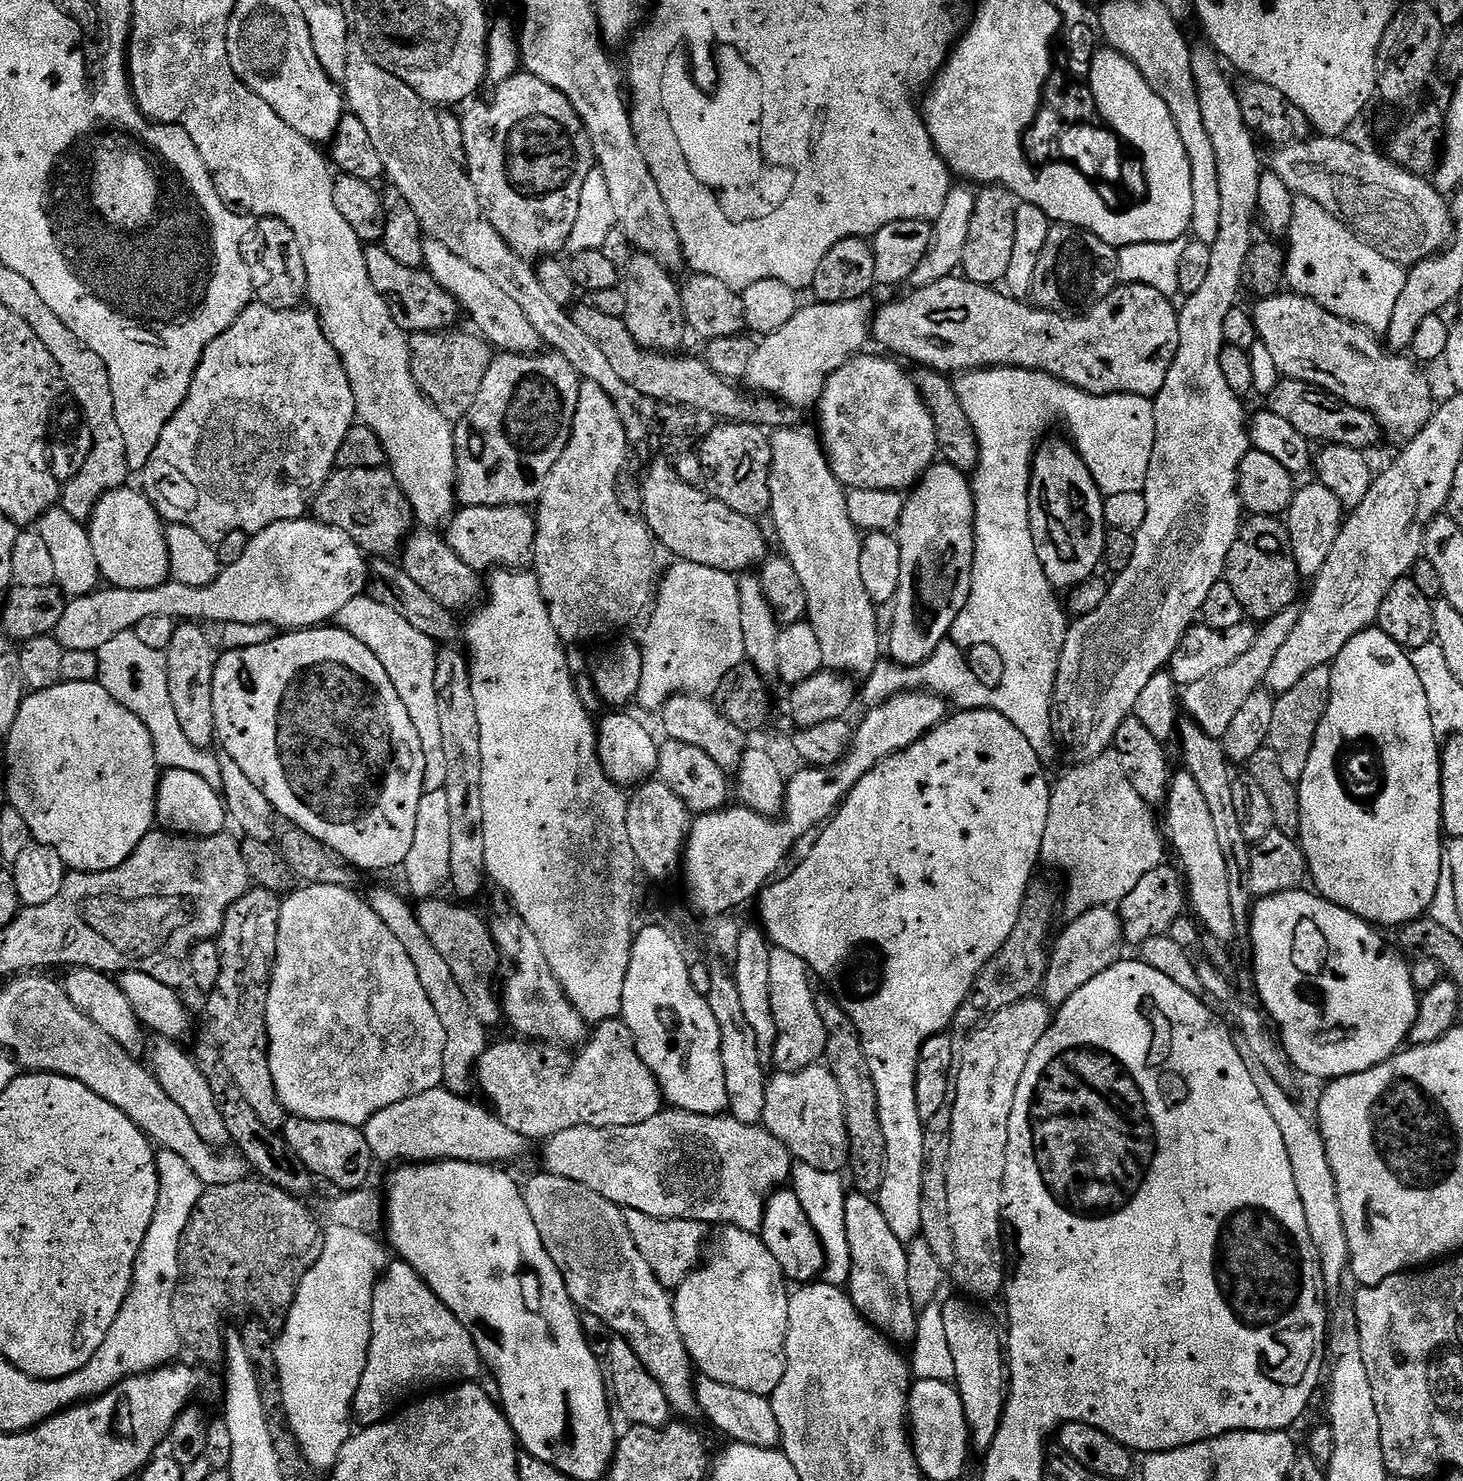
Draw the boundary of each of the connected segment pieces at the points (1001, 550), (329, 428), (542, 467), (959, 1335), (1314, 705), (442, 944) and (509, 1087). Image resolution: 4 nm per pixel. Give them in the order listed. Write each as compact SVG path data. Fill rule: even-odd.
M981 368L975 372L963 373L955 381L955 385L958 402L962 402L962 410L966 410L966 418L970 418L970 426L974 426L974 434L980 447L978 466L970 476L976 511L976 549L970 598L962 614L958 614L954 622L950 639L941 642L938 650L930 654L930 658L911 666L898 664L891 658L881 659L863 681L862 700L865 700L868 708L876 708L903 692L932 692L960 710L994 710L1010 718L1010 722L1018 726L1018 731L1026 737L1030 746L1034 746L1041 760L1051 762L1056 756L1056 744L1052 741L1056 675L1060 651L1070 627L1070 616L1062 607L1061 601L1060 604L1056 601L1057 593L1042 570L1038 554L1034 550L1028 497L1032 481L1032 458L1045 435L1043 432L1055 420L1061 420L1068 427L1067 435L1071 443L1076 445L1076 451L1086 462L1094 482L1105 496L1143 492L1146 474L1150 470L1150 454L1154 454L1154 403L1146 396L1095 396L1051 376L1048 372L1031 372L1028 368ZM976 644L990 646L1002 658L1004 677L999 688L986 686L978 679L978 674L970 670L965 650Z
M253 302L221 336L214 338L214 342L206 346L182 406L174 414L174 418L166 422L166 430L162 430L162 438L158 438L158 446L150 462L144 467L142 491L168 524L186 526L194 530L194 534L202 534L202 538L210 542L222 541L232 531L255 534L266 530L274 522L302 520L309 515L313 500L325 482L331 478L336 468L338 450L342 450L342 442L346 442L346 434L357 420L350 378L346 374L340 355L334 350L334 346L330 346L315 312L303 307L274 310L265 304Z
M555 354L544 355L497 355L490 370L486 370L486 378L482 378L482 390L474 406L470 406L468 413L455 421L456 498L463 507L519 508L535 505L546 486L546 478L550 478L558 458L562 458L570 442L582 379L566 358Z
M971 1299L943 1301L942 1322L946 1326L946 1343L950 1345L950 1355L954 1357L954 1386L960 1391L962 1408L966 1410L968 1434L972 1447L980 1454L987 1454L994 1438L998 1434L998 1426L1002 1422L1002 1414L1006 1403L1006 1344L1002 1339L1002 1328L992 1321L988 1312L983 1312L983 1307L977 1306Z
M1327 664L1318 666L1294 686L1294 690L1286 690L1276 696L1274 706L1274 722L1270 722L1270 734L1267 747L1278 754L1282 761L1282 770L1290 782L1299 785L1302 774L1306 774L1306 762L1310 762L1310 750L1314 750L1314 738L1318 726L1326 714L1326 706L1332 693L1332 669Z
M433 898L431 900L420 900L415 905L416 917L422 922L422 930L426 930L426 934L430 938L430 942L434 942L434 946L438 949L438 954L442 954L442 958L446 958L446 962L450 962L450 970L454 970L454 978L458 978L458 986L462 986L462 994L466 994L466 1002L470 1002L470 1010L474 1010L474 1014L478 1014L478 1022L482 1022L485 1028L495 1030L499 1026L500 1020L505 1019L506 1009L502 1003L501 993L498 991L498 980L496 984L496 975L500 972L500 960L502 961L502 953L496 946L496 939L492 937L492 930L489 921L483 920L476 912L471 912L471 907L458 906L455 908L452 904L443 904L443 899Z
M623 1019L604 1020L601 1024L595 1025L594 1028L594 1044L596 1040L596 1052L588 1052L581 1060L576 1060L572 1064L569 1072L564 1072L561 1076L547 1076L544 1073L544 1056L539 1052L541 1049L535 1043L529 1042L524 1038L515 1038L516 1040L504 1040L501 1044L493 1043L484 1051L482 1058L476 1070L475 1079L478 1081L478 1088L484 1091L483 1099L487 1101L493 1112L498 1118L502 1118L502 1122L506 1122L506 1126L510 1126L510 1130L518 1130L518 1134L522 1134L525 1140L529 1142L547 1142L554 1134L562 1134L562 1130L574 1130L574 1126L594 1126L595 1128L617 1128L618 1126L638 1126L642 1122L650 1122L650 1118L654 1118L665 1107L666 1101L664 1094L660 1089L660 1084L654 1078L654 1074L646 1066L646 1062L642 1062L642 1058L636 1049L634 1038L630 1034L630 1030L625 1026Z

